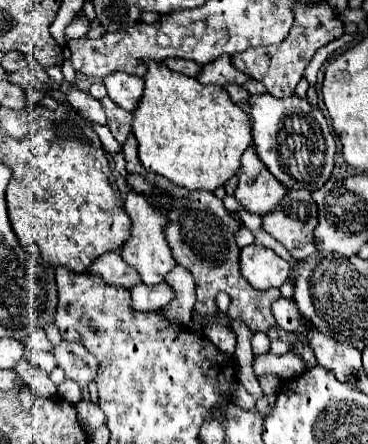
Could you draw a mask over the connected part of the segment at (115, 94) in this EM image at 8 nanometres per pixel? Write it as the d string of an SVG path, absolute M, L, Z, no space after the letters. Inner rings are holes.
M113 72L111 76L105 76L103 82L109 90L109 98L117 106L121 106L129 112L133 112L137 108L141 96L143 96L143 78L123 74L123 72Z

